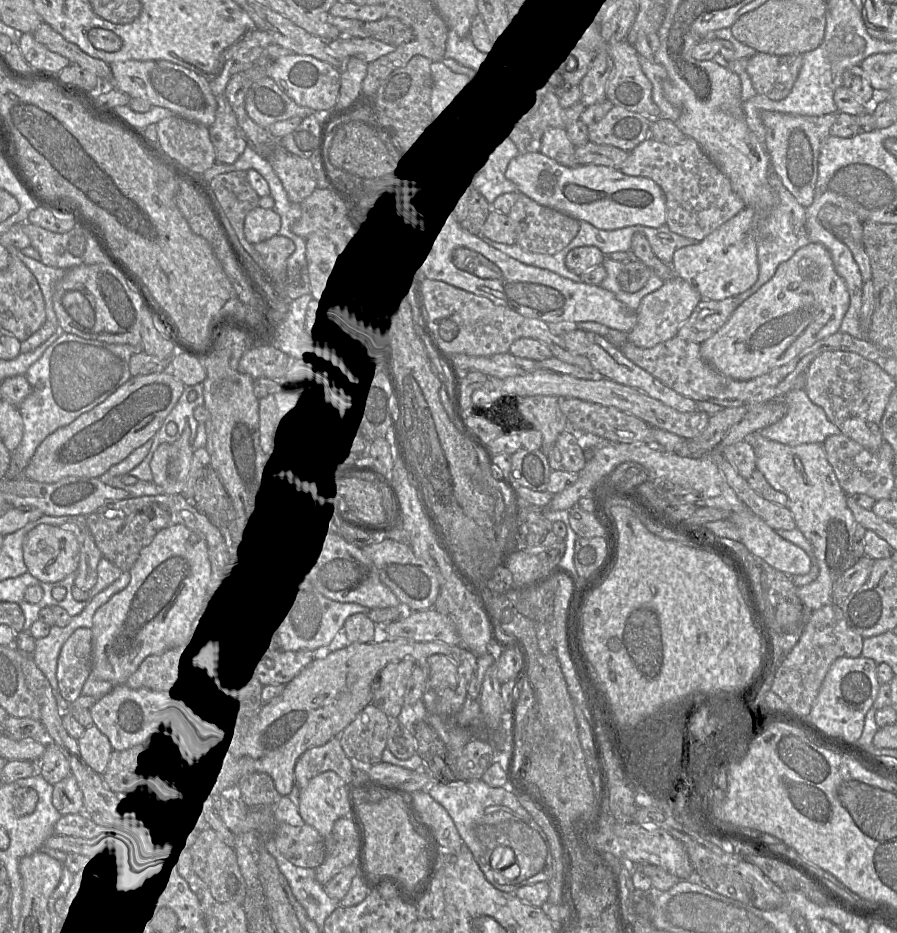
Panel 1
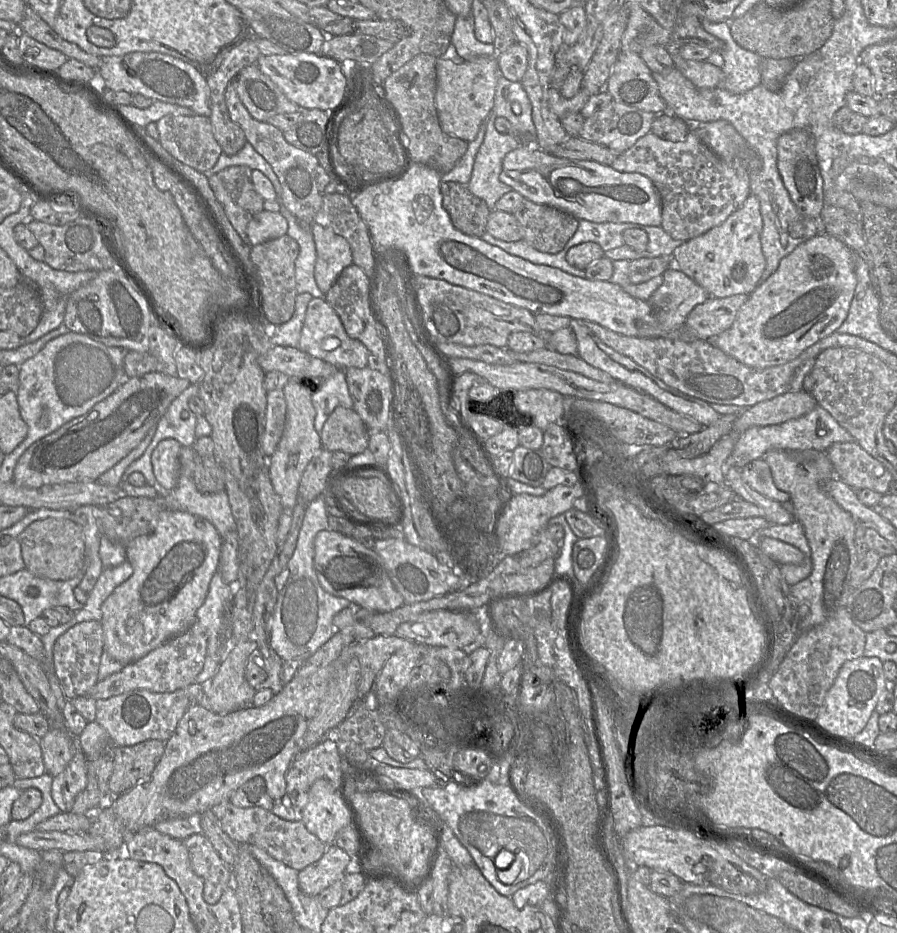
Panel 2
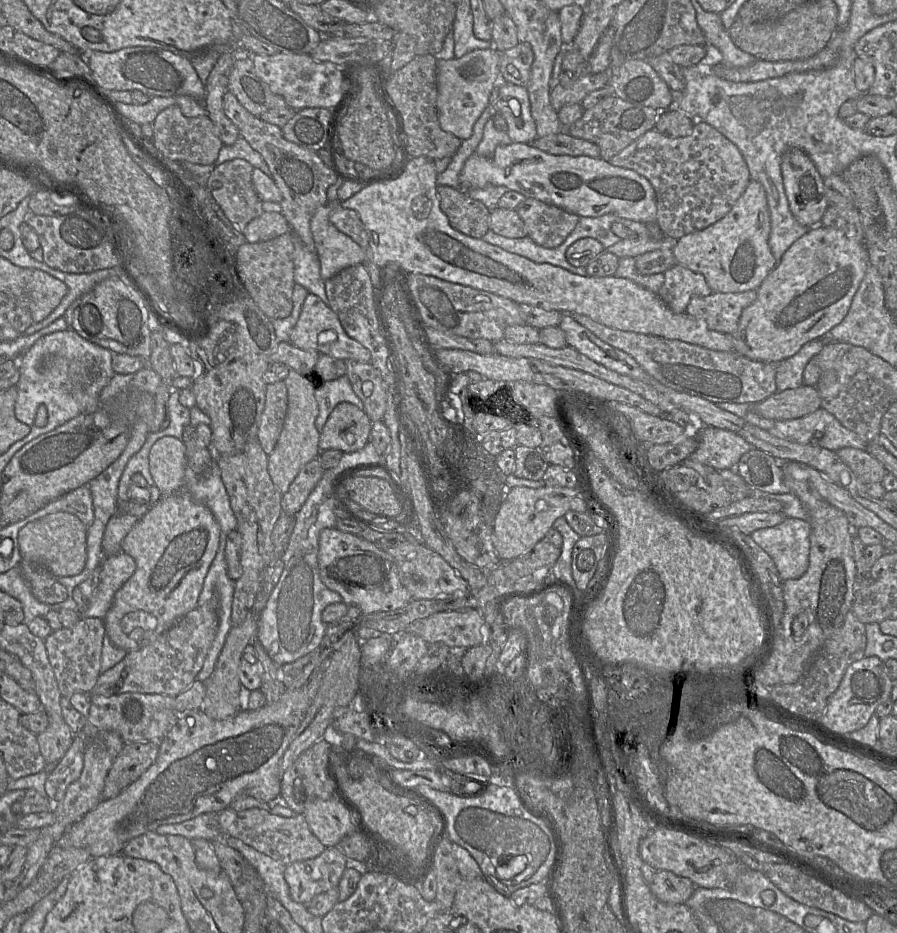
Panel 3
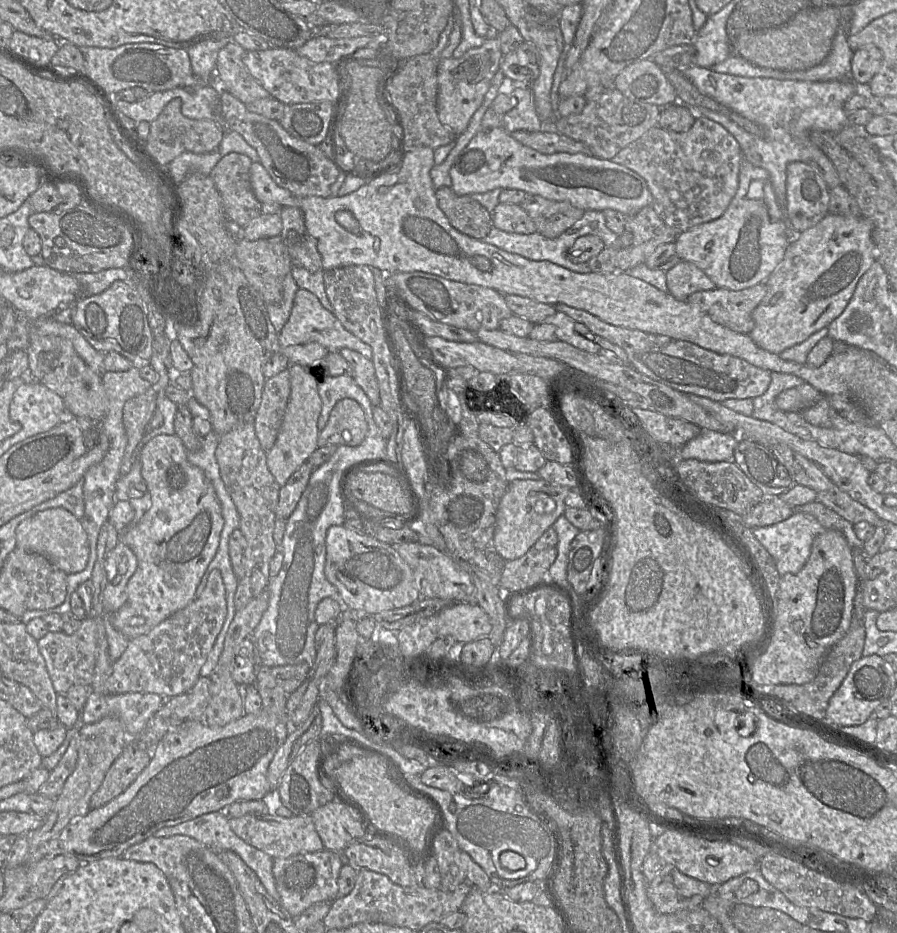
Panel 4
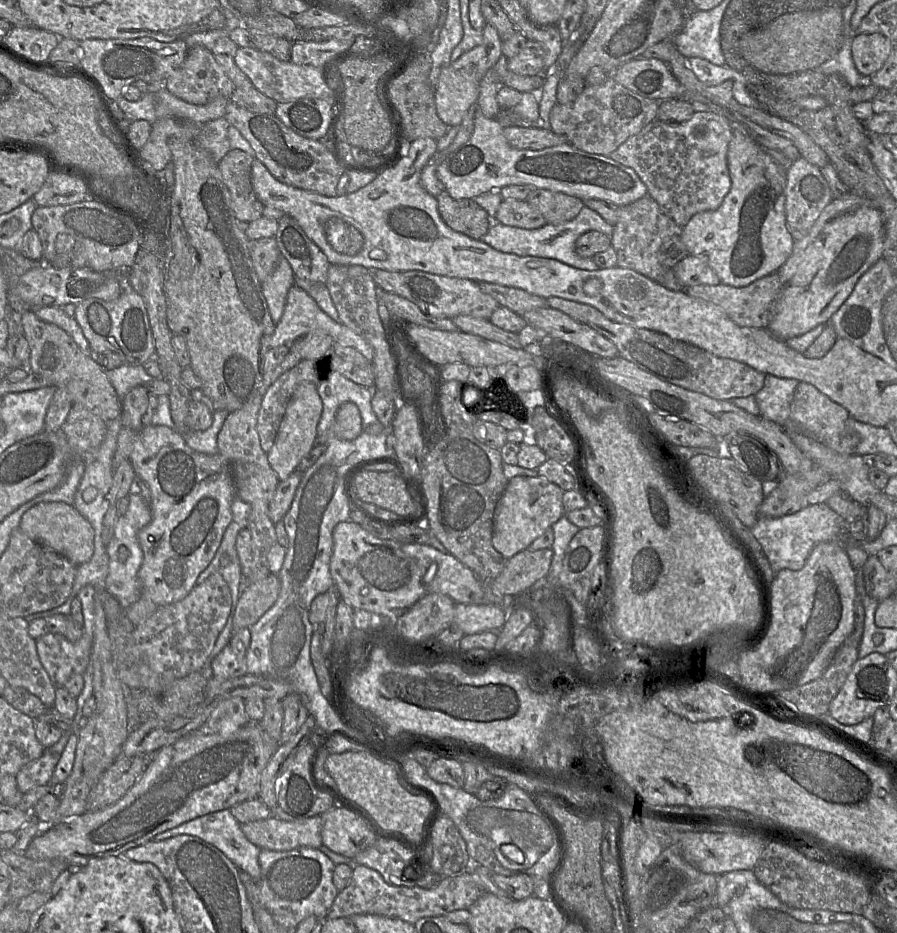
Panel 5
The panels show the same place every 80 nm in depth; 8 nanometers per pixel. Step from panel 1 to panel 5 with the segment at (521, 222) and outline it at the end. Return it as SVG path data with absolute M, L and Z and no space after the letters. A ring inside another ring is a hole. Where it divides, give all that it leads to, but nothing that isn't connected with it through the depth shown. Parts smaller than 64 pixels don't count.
M535 188L526 199L538 210L547 224L561 224L573 220L584 207L584 201L561 192Z

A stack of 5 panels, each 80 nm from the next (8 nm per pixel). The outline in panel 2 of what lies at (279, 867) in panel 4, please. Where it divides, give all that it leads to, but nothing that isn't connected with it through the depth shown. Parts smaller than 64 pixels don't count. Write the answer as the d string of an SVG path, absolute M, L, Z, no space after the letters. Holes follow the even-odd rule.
M334 843L327 845L324 855L315 863L299 871L301 891L317 896L336 880L343 878L352 857Z

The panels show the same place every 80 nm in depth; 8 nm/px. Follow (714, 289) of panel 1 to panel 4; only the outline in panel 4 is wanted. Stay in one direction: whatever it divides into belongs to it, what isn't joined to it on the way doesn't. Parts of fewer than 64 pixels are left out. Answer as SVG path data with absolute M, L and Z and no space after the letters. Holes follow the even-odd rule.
M744 159L739 171L738 189L726 211L719 218L696 225L680 233L675 241L681 261L689 261L701 269L716 287L739 291L765 282L784 258L791 238L784 212L777 202L769 173Z

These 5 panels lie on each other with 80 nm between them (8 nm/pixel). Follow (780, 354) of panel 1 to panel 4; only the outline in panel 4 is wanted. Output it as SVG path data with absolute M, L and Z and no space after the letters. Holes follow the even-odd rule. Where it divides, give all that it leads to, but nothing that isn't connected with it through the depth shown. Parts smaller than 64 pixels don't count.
M827 213L813 227L791 238L784 258L764 282L767 292L752 312L754 328L749 336L757 346L777 355L803 342L813 333L827 327L845 310L859 280L875 261L871 223L862 216L846 217Z

